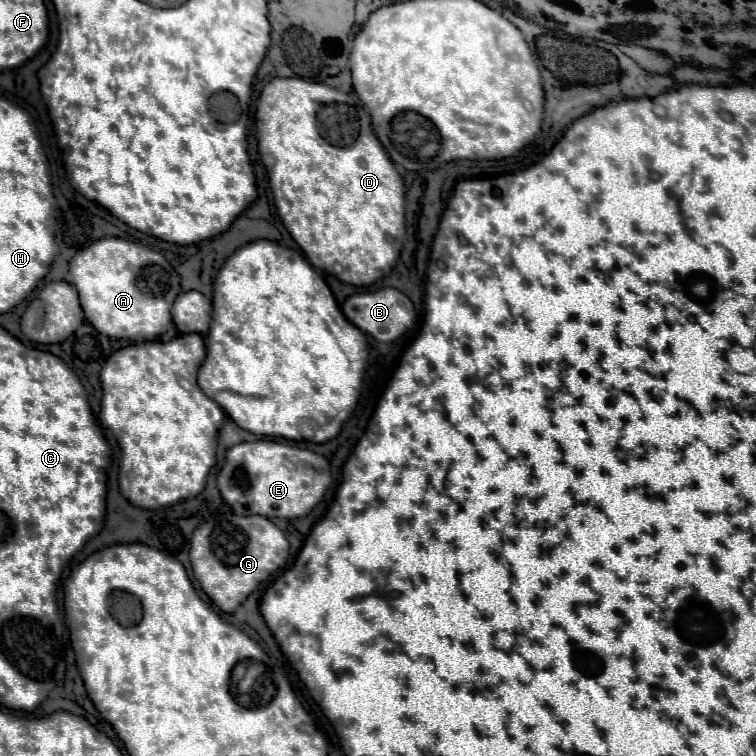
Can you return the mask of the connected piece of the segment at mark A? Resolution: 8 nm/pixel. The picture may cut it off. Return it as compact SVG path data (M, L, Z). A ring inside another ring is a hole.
M104 237L72 257L70 275L86 319L102 335L156 341L172 325L170 307L180 293L180 281L162 253L137 242Z

